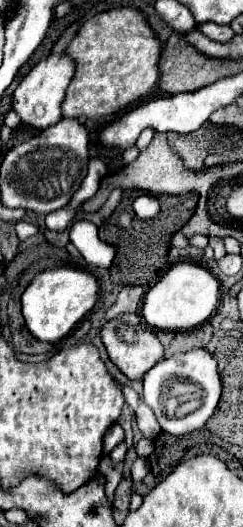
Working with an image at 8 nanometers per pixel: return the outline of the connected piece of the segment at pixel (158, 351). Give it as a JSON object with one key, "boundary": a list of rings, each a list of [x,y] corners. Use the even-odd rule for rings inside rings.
{"boundary":[[[123,314],[115,320],[109,320],[101,330],[101,340],[109,352],[111,362],[129,378],[129,380],[141,380],[147,370],[151,370],[159,360],[163,360],[163,344],[155,336],[153,330],[145,328],[145,322],[137,314]]]}

